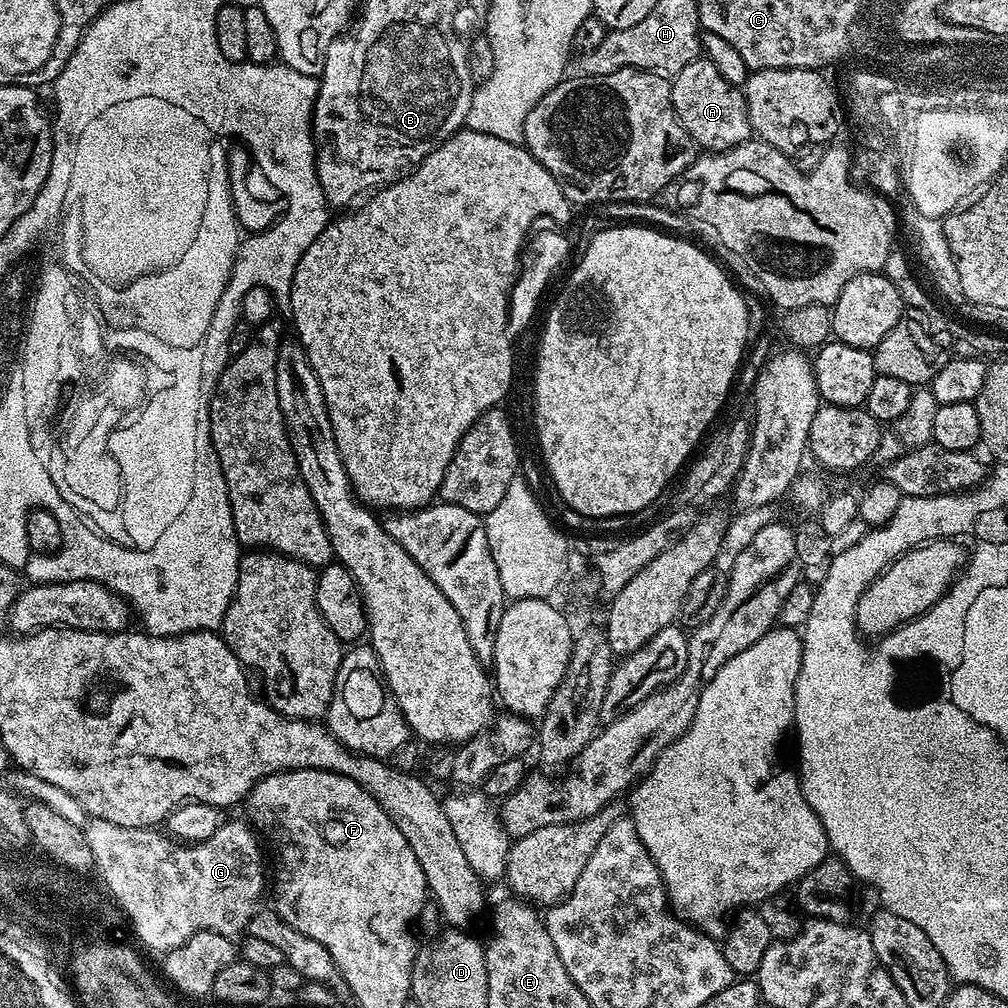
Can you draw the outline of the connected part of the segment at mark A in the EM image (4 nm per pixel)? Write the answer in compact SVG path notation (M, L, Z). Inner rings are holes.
M706 58L690 62L690 66L683 68L671 81L671 86L676 117L697 149L704 148L700 150L708 154L729 152L731 148L746 143L753 135L743 91L737 85L726 82L726 78L722 78L722 74L718 74Z

